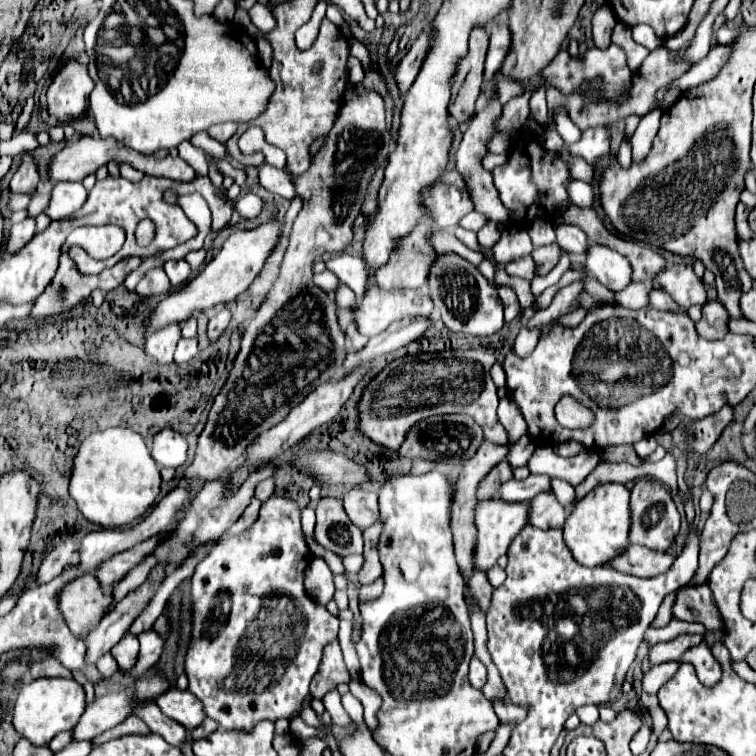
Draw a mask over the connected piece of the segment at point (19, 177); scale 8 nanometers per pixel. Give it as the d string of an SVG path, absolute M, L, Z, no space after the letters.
M31 152L21 154L21 166L11 178L11 190L15 192L29 192L35 190L39 182L39 172L37 172L37 160Z

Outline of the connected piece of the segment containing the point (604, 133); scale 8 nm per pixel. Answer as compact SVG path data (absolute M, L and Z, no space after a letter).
M597 126L595 130L585 130L581 134L581 140L569 146L571 154L583 156L589 164L595 164L601 156L609 154L609 128L607 126Z

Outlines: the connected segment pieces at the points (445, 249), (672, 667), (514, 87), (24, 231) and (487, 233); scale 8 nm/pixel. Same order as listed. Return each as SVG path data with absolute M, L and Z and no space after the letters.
M435 230L431 237L431 243L437 252L457 254L475 266L486 260L482 253L470 250L454 235L445 231Z
M665 662L659 666L653 666L645 676L643 676L643 692L647 694L657 694L657 690L677 672L679 662Z
M498 76L496 88L497 99L502 105L505 105L513 96L521 94L525 88L525 82L519 82L516 80L509 80Z
M27 216L23 222L13 224L9 240L7 240L7 252L17 254L33 236L35 236L35 218Z
M495 222L485 224L485 226L477 232L479 244L481 244L483 248L491 248L491 246L495 246L495 242L499 240L499 236L501 236L501 226L497 226Z

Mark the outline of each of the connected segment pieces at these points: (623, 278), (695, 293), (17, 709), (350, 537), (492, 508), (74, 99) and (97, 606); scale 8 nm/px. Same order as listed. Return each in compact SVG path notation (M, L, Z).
M591 244L587 248L583 270L613 292L621 292L631 282L629 260L601 244Z
M667 264L667 268L655 278L653 286L661 286L665 292L669 292L683 310L689 310L693 304L707 302L701 278L697 278L693 268L685 264Z
M37 678L25 682L15 706L13 706L13 726L21 738L27 738L35 746L47 746L55 734L71 730L85 710L83 686L67 678Z
M321 498L315 512L317 512L315 540L325 550L337 554L339 558L363 552L363 534L357 526L349 524L341 500Z
M483 500L475 506L475 528L477 528L477 540L475 540L475 572L489 572L497 558L507 552L509 542L521 532L521 528L527 524L527 504L511 504L505 500Z
M67 60L61 70L53 76L47 90L49 112L59 122L67 122L85 114L89 104L89 94L93 90L87 66L79 60Z
M83 574L71 580L57 594L59 612L63 614L69 630L79 638L101 622L103 610L109 604L111 596L101 592L101 586L93 574Z

